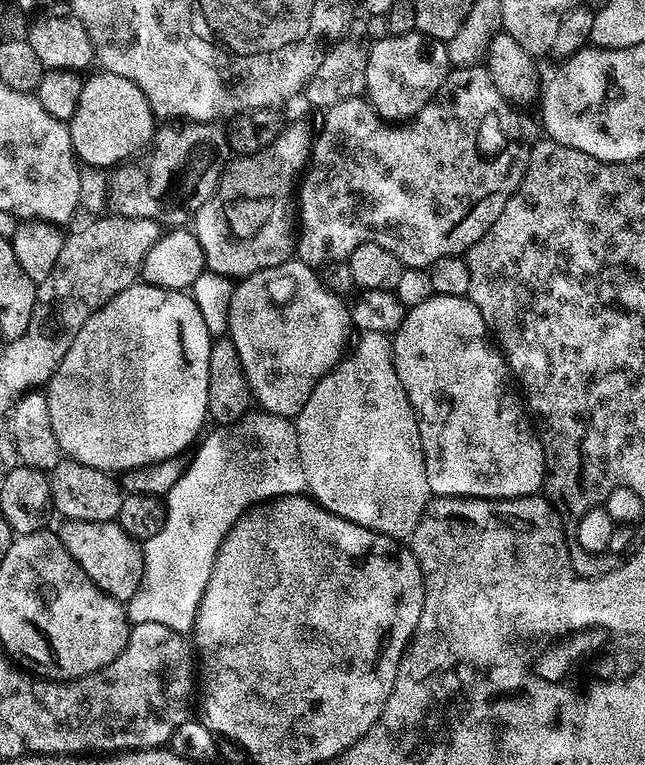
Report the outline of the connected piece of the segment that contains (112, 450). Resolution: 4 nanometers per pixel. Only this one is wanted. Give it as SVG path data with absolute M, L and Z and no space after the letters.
M143 282L131 284L126 290L122 290L122 294L106 302L106 306L102 306L102 310L95 312L86 322L86 326L78 330L78 338L74 338L70 350L66 350L66 358L62 358L58 370L46 384L51 425L54 426L61 453L67 459L77 460L86 466L94 466L98 470L113 474L125 472L134 466L146 466L150 462L162 462L166 458L187 453L201 439L205 431L204 424L209 423L208 387L210 386L210 346L213 339L214 337L206 328L206 323L202 320L201 311L195 305L194 298L187 291L166 290L162 286L150 286Z

